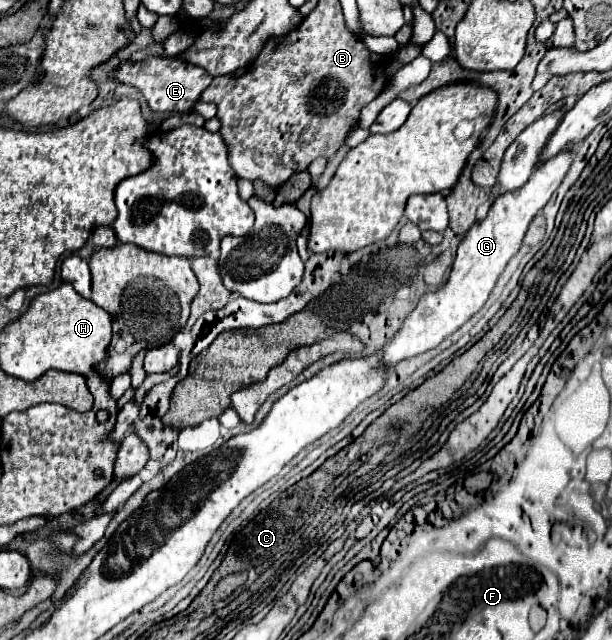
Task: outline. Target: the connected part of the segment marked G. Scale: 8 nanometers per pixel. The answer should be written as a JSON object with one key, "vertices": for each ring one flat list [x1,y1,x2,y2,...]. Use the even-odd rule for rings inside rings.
{"vertices":[[565,151,549,159,531,175,531,179,521,189,501,195,499,199,493,201,487,217,479,225,473,225,471,231,461,241,447,283,441,289,423,295,417,307,405,317,401,329,391,337,389,343,383,345,381,365,395,367,403,359,421,355,437,347,445,337,455,333,465,321,469,321,485,305,489,293,497,283,497,277,507,267,509,259,519,251,531,219,543,209,543,205,549,201,553,191,561,185,567,169,571,167,571,161,573,161,573,151]]}

